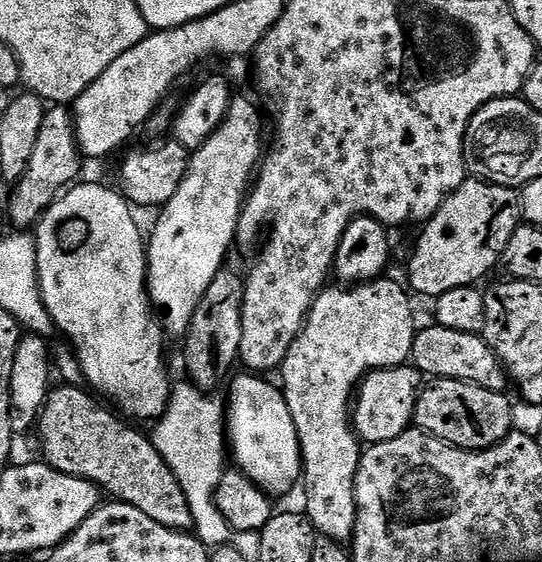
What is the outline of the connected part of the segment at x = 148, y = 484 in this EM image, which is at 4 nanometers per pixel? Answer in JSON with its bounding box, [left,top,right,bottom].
[36,387,193,531]

